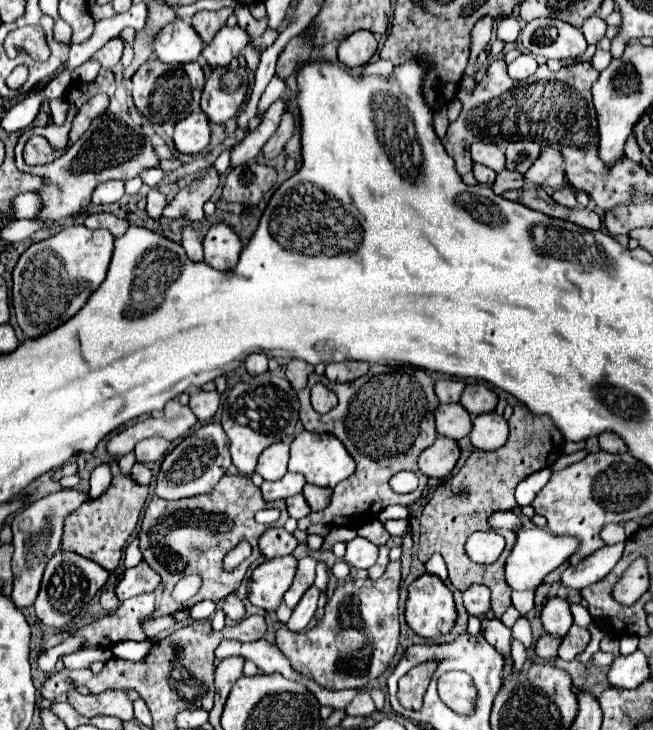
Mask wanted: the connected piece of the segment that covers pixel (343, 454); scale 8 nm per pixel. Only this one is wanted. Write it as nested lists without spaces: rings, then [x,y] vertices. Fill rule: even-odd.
[[[303,430],[291,444],[289,472],[303,474],[309,484],[323,486],[323,488],[335,488],[341,480],[349,478],[353,474],[353,470],[355,470],[355,462],[351,460],[349,452],[331,434],[313,434],[313,432]]]

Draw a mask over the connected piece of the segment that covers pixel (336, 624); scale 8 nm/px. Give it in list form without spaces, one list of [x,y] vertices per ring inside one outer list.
[[[389,562],[379,580],[341,582],[327,600],[323,618],[309,632],[293,633],[285,626],[277,629],[277,648],[295,672],[327,690],[335,692],[369,684],[387,670],[399,646],[399,582],[399,562]]]

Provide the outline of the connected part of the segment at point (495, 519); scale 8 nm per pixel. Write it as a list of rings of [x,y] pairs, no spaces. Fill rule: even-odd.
[[[495,512],[491,518],[489,518],[489,524],[491,528],[499,530],[499,528],[509,528],[513,532],[519,532],[521,530],[521,520],[517,518],[517,514],[513,512]]]

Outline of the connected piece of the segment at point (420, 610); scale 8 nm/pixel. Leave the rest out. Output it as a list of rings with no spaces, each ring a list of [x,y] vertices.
[[[419,576],[409,586],[405,620],[417,636],[427,640],[449,634],[457,624],[451,590],[437,576]]]

